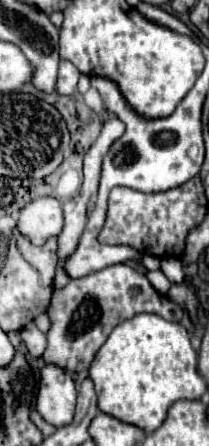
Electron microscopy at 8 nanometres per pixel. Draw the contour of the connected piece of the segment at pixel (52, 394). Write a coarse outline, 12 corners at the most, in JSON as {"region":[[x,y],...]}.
{"region":[[45,365],[37,411],[65,427],[75,415],[75,383]]}

